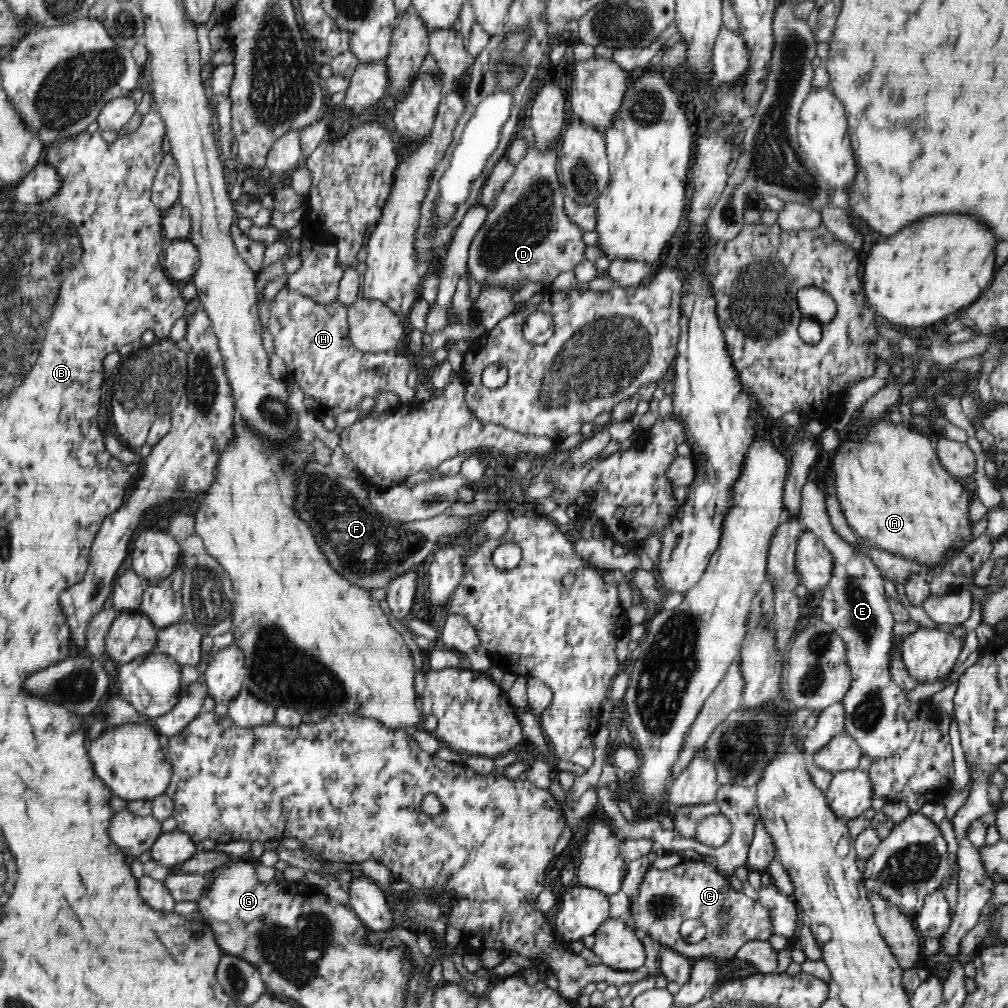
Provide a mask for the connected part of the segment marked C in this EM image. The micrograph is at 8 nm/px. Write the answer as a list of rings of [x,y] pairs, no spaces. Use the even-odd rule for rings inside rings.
[[[704,860],[696,862],[682,861],[674,868],[668,870],[655,870],[651,868],[645,875],[644,881],[639,889],[638,897],[633,901],[630,910],[634,929],[639,934],[649,934],[654,940],[655,946],[666,945],[680,953],[691,961],[696,959],[715,959],[719,962],[734,959],[734,956],[742,945],[752,940],[766,940],[775,934],[772,929],[770,914],[768,910],[751,900],[742,892],[736,892],[730,885],[729,879],[722,877],[712,865]],[[698,919],[706,927],[705,937],[698,943],[689,943],[680,935],[680,927],[685,920]]]

